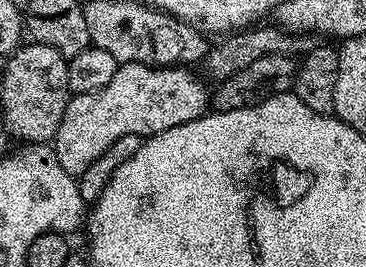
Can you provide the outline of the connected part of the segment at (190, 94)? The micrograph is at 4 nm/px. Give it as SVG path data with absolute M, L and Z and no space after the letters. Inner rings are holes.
M120 64L117 75L113 75L113 79L109 79L109 83L105 83L103 89L92 93L76 93L72 96L65 107L61 127L57 127L57 135L53 142L57 163L61 163L65 171L78 175L85 171L85 167L89 167L89 163L105 155L105 151L109 151L109 145L117 143L121 135L137 135L146 139L154 133L160 133L169 127L181 127L181 123L189 123L203 116L209 109L209 85L198 72L196 73L187 67Z

